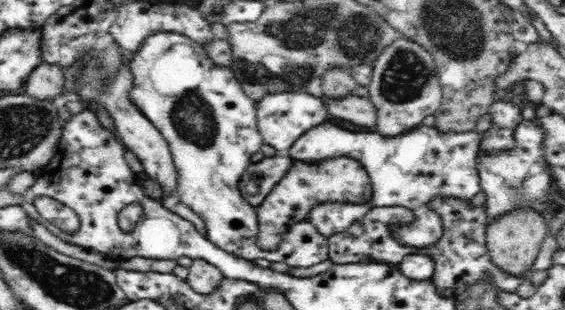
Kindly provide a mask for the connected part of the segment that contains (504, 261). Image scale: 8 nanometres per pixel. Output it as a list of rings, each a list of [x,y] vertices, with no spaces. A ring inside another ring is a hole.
[[[526,210],[513,212],[500,220],[494,221],[494,225],[490,225],[489,229],[485,230],[486,249],[489,257],[492,258],[493,265],[496,265],[497,269],[504,270],[506,274],[520,278],[520,275],[524,275],[534,266],[542,242],[548,234],[548,227],[547,217],[542,219],[540,215],[534,214],[533,211]]]

